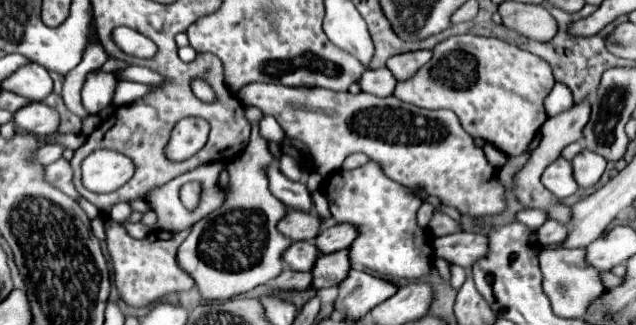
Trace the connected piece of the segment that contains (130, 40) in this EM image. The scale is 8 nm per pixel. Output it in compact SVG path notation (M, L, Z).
M130 27L115 28L112 32L112 39L124 53L130 53L140 59L152 59L158 51L158 47L156 47L156 43L152 43L152 39L148 39L146 35L138 33Z

